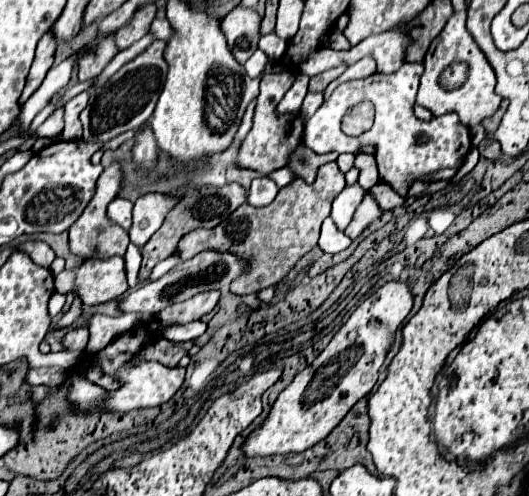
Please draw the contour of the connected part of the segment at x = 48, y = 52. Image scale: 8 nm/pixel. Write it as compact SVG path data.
M51 29L41 37L39 45L37 45L37 51L35 51L35 61L31 65L31 71L27 75L27 85L23 89L23 95L19 99L19 103L25 103L37 89L39 85L43 83L47 71L51 69L53 65L53 59L55 59L55 49L57 49L57 41L55 41L55 35L51 33Z

